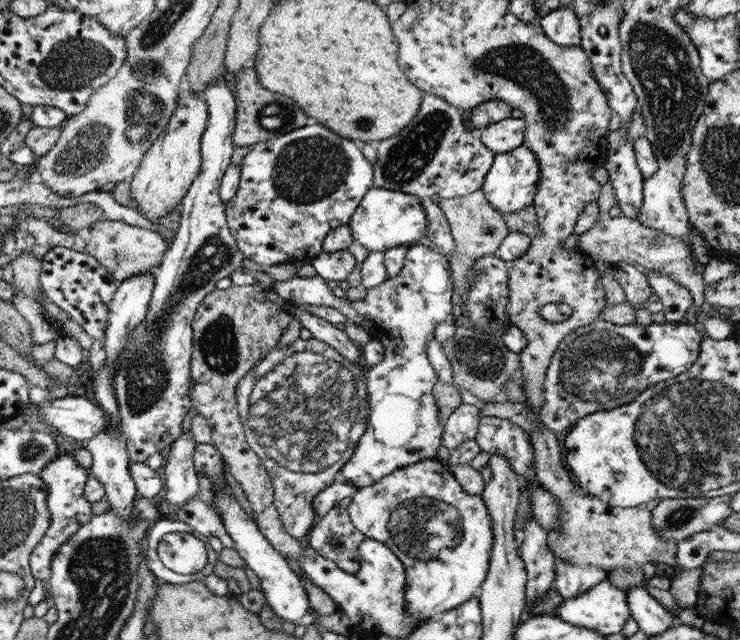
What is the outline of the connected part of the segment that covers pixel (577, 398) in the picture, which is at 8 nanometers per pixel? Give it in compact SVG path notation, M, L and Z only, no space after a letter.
M597 318L586 326L575 328L560 341L555 353L551 356L543 383L544 404L539 412L539 418L550 430L557 433L574 426L584 416L628 404L649 386L674 378L689 370L700 354L702 340L695 325L688 322L653 322L643 327L636 322L619 325Z

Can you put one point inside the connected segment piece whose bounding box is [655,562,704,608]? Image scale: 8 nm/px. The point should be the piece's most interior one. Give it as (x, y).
(685, 587)

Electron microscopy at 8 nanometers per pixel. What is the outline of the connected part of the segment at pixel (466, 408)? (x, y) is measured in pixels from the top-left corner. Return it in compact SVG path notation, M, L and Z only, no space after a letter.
M462 404L443 424L441 444L450 452L467 440L472 440L478 434L481 419L481 406L478 404Z

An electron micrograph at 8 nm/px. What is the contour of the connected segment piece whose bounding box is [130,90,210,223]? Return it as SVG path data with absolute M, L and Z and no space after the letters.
M194 91L180 94L179 106L172 116L170 124L163 135L148 149L146 157L131 182L131 195L137 202L134 209L150 222L158 223L159 218L166 217L172 209L180 206L191 186L202 172L203 134L210 124L210 108L206 100Z

